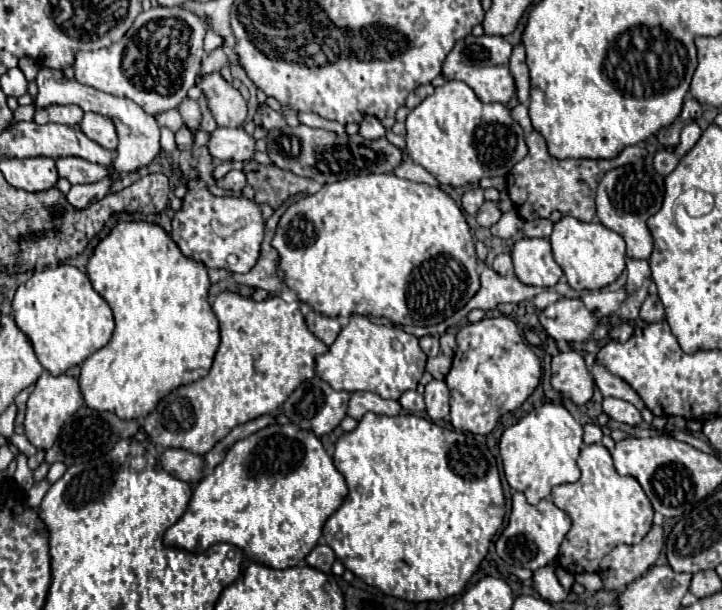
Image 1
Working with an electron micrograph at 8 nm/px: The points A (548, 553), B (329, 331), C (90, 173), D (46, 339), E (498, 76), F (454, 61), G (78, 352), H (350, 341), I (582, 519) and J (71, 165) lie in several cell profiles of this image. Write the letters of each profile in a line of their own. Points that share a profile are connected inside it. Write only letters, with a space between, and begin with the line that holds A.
A
B
C J
D G
E F
H
I

